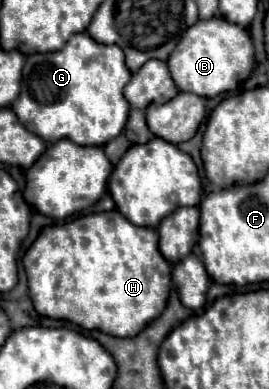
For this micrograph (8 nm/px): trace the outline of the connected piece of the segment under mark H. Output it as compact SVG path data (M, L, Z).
M117 210L85 214L65 224L41 228L23 256L23 266L33 306L41 316L69 320L81 328L97 328L111 336L137 336L163 312L169 296L171 264L159 254L159 234L153 228L139 228L127 222Z

